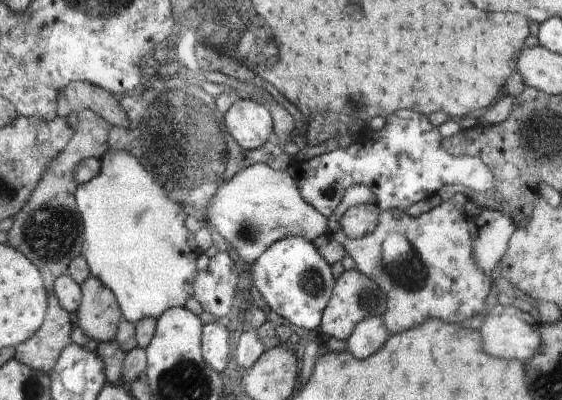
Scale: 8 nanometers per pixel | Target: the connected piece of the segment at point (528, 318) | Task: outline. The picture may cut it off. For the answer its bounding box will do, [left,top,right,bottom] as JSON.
[479,304,542,362]

